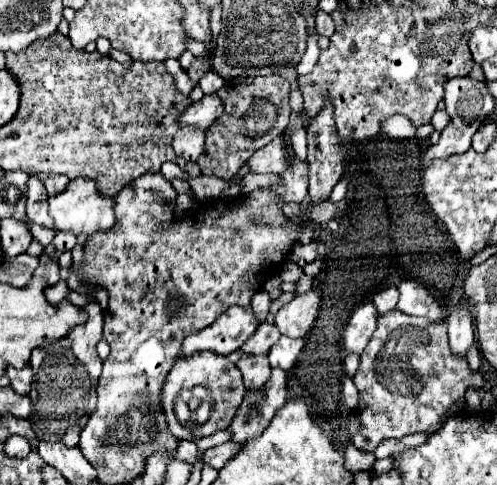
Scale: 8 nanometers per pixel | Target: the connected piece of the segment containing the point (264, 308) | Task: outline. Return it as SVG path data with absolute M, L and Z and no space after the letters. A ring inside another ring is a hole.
M258 292L254 298L252 298L252 310L256 312L256 318L260 322L266 320L266 314L268 314L268 306L270 306L272 298L268 292Z

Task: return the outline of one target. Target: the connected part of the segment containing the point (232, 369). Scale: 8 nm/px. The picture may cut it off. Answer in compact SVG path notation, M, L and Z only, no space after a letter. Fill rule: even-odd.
M194 352L192 356L188 358L180 358L174 368L170 370L168 378L166 378L166 384L164 384L164 390L162 390L162 406L164 406L164 414L166 414L166 420L168 420L168 426L170 426L170 432L176 436L176 438L192 438L194 442L204 438L204 436L210 436L218 430L226 430L232 416L236 416L236 408L240 406L240 400L244 398L244 382L242 382L242 374L240 370L236 368L236 364L232 364L228 358L220 356L220 354L214 354L214 352ZM196 384L202 384L206 386L210 392L212 392L212 398L214 398L214 406L212 406L212 412L210 412L210 418L208 422L196 426L194 430L182 426L178 422L178 418L174 416L174 402L178 398L178 394L184 390L184 388L194 388Z

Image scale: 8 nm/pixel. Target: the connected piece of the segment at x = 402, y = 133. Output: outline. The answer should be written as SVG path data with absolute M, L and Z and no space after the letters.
M388 116L382 120L382 134L390 140L410 140L416 134L416 128L406 116Z

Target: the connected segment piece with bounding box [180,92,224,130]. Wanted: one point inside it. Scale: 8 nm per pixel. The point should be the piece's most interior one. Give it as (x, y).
(202, 113)

